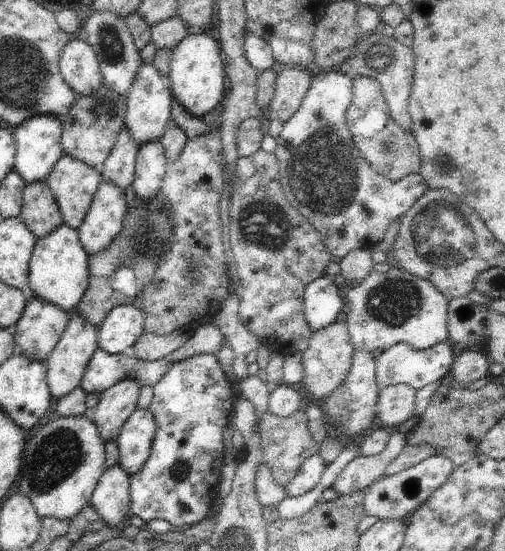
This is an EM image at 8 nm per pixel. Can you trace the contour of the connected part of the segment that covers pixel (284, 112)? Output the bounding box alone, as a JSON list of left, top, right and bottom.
[270,69,314,123]

